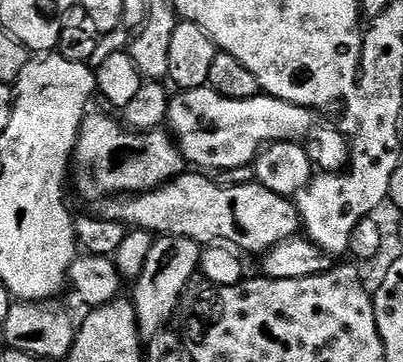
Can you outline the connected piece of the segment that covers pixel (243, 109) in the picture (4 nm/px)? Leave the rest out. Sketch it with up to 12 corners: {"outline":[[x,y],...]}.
{"outline":[[179,90],[166,114],[187,164],[251,165],[305,140],[311,108]]}

